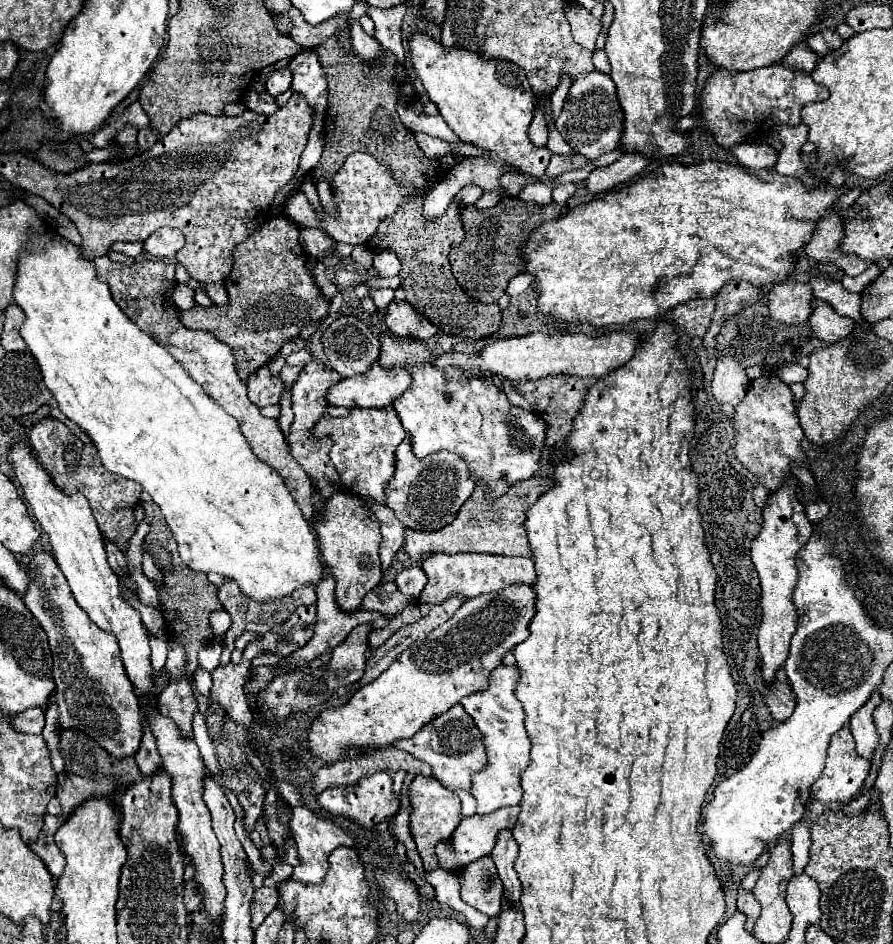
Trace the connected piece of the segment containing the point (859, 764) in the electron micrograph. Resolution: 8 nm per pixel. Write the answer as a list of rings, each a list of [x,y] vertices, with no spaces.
[[[845,726],[839,732],[835,732],[831,736],[831,744],[827,750],[827,762],[825,762],[825,770],[821,774],[821,778],[811,786],[811,800],[813,802],[821,802],[821,804],[829,804],[829,802],[849,802],[855,796],[859,796],[859,790],[867,778],[869,772],[869,764],[865,758],[861,758],[855,752],[855,740],[851,730]]]

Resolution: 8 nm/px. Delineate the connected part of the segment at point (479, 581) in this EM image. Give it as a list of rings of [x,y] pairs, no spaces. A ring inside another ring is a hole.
[[[433,554],[423,562],[423,570],[427,574],[427,586],[423,588],[419,600],[419,610],[427,616],[429,608],[441,604],[445,598],[453,594],[463,594],[467,598],[481,596],[487,592],[501,592],[513,584],[531,586],[537,578],[533,558],[529,556],[493,556],[493,554]]]

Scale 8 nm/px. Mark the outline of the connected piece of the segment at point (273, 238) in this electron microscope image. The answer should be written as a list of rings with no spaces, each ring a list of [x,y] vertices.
[[[281,216],[267,220],[265,226],[237,246],[233,254],[235,264],[229,278],[225,278],[229,306],[197,306],[197,310],[181,312],[179,318],[187,328],[213,332],[229,344],[233,352],[241,348],[247,358],[237,360],[237,372],[245,380],[249,368],[255,370],[267,364],[267,360],[273,358],[287,340],[297,338],[303,328],[323,322],[329,316],[331,300],[321,294],[321,288],[307,269],[309,256],[299,244],[299,228]]]

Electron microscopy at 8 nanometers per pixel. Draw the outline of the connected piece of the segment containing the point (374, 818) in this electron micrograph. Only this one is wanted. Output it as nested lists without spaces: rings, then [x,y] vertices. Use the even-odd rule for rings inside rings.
[[[377,772],[369,778],[361,778],[361,782],[357,782],[357,786],[345,786],[345,788],[327,788],[317,796],[317,804],[327,810],[333,816],[341,816],[347,820],[353,820],[355,824],[359,824],[361,828],[371,828],[377,822],[387,820],[389,816],[397,814],[401,808],[399,798],[393,794],[391,790],[393,780],[389,774]]]

